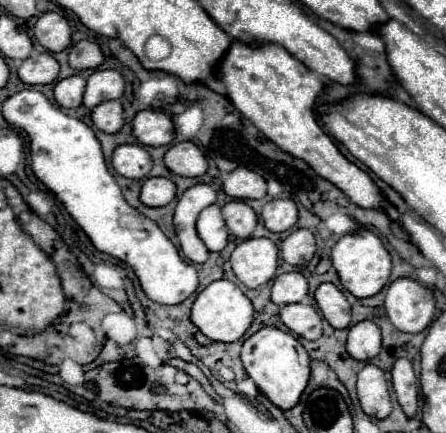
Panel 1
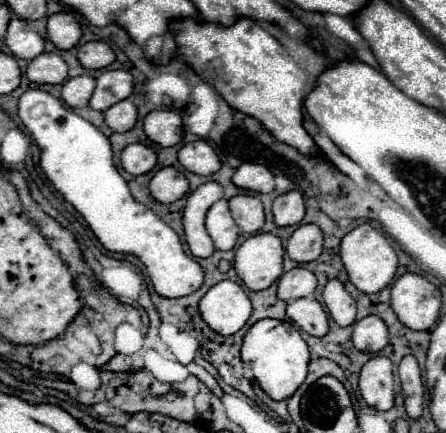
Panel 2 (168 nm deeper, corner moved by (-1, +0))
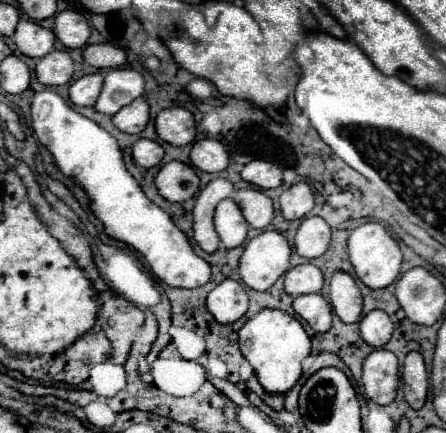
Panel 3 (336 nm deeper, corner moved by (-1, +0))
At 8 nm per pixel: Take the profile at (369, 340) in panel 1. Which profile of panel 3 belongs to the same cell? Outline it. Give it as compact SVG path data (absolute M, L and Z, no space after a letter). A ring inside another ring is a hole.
M371 311L359 321L359 331L367 345L381 349L391 339L393 323L385 311Z

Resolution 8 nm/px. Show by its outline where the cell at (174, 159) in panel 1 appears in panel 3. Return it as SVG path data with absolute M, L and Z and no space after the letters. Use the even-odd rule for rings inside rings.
M201 139L193 143L193 149L189 153L189 159L193 167L207 171L207 173L219 173L229 165L229 155L223 147L223 143L215 139Z

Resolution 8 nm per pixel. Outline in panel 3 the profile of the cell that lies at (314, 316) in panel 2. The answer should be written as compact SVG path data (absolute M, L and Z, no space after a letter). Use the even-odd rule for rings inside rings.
M319 293L295 297L293 309L301 319L307 321L307 325L313 331L317 331L317 333L329 331L329 327L331 327L331 307Z

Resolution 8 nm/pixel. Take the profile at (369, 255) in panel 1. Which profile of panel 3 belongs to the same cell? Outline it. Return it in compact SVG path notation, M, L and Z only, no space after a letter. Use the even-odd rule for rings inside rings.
M369 221L369 223L363 223L361 227L357 227L347 239L347 249L349 249L351 265L357 273L357 277L365 283L365 287L383 289L397 280L397 275L401 271L401 259L403 259L401 249L381 223Z

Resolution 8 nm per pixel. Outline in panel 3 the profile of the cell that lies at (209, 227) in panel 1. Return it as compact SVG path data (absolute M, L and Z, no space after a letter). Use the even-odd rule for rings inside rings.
M223 199L215 209L215 231L227 249L239 247L247 237L247 221L233 199Z

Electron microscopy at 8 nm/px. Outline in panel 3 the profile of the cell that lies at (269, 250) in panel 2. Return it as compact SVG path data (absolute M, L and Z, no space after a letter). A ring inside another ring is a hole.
M263 231L245 245L239 259L243 283L255 291L267 291L289 269L289 257L287 239L277 231Z

